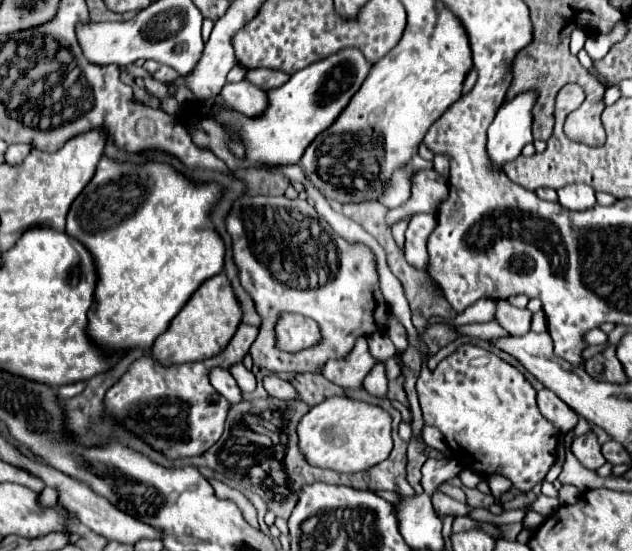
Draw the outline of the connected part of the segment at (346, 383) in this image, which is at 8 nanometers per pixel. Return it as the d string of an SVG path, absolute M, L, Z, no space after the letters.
M359 337L353 351L341 361L327 361L321 367L321 375L339 387L361 387L365 375L377 361L369 355L367 337Z

